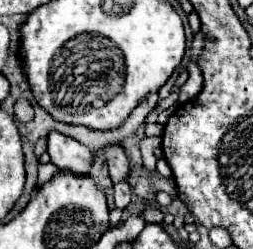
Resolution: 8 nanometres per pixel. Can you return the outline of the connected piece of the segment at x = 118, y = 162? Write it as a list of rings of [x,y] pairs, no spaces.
[[[103,145],[101,149],[95,151],[95,155],[105,159],[113,183],[125,181],[125,177],[129,173],[129,159],[127,159],[125,151],[119,145]]]

